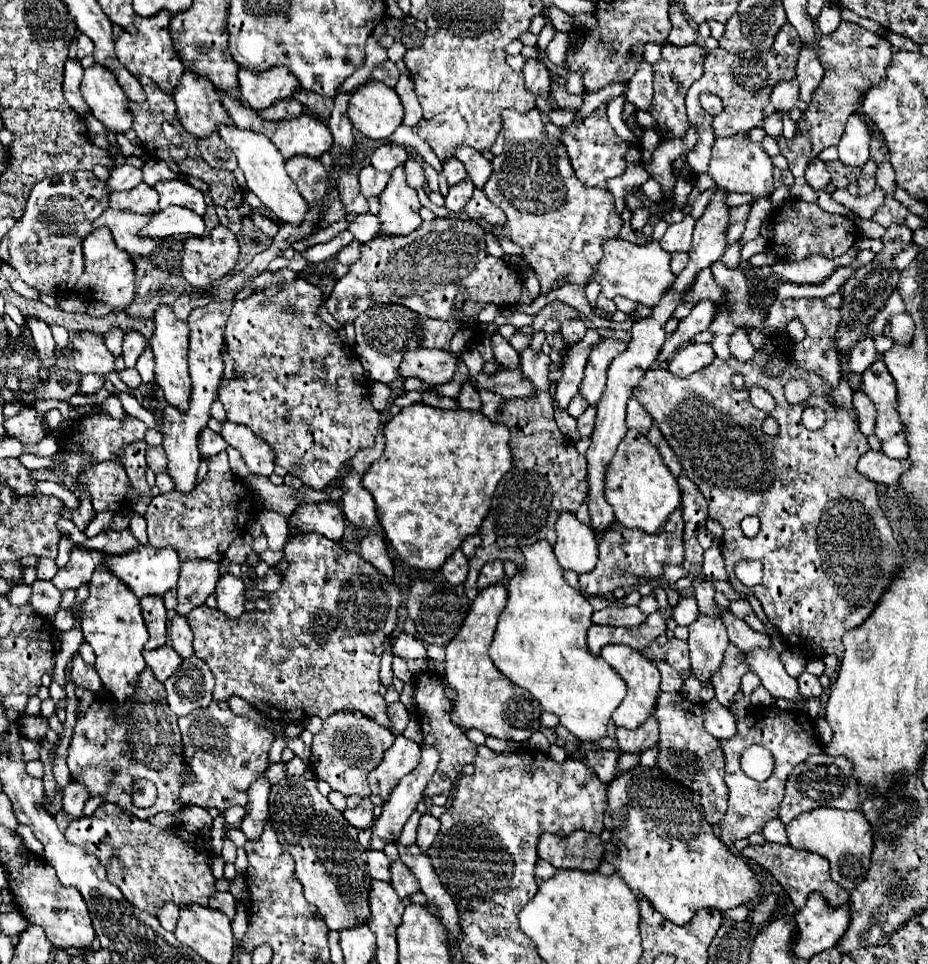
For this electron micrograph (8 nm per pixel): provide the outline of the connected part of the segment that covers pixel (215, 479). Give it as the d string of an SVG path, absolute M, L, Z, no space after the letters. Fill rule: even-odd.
M225 451L215 457L205 457L205 461L209 465L209 471L205 479L193 487L191 493L171 491L153 497L145 513L149 545L173 547L179 553L181 561L195 557L221 561L233 539L245 533L249 521L257 511L257 499L243 483L243 479L231 471ZM205 489L209 489L209 493Z

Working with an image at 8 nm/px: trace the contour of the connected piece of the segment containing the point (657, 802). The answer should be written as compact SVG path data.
M635 765L611 781L607 789L605 827L611 831L611 843L619 847L619 853L607 861L615 865L617 873L635 893L643 893L653 907L675 925L691 921L697 909L715 907L727 911L747 901L757 901L763 895L763 887L747 861L733 855L723 841L713 835L711 823L703 817L699 793L679 785L679 781L671 781L671 777L667 777L659 767Z

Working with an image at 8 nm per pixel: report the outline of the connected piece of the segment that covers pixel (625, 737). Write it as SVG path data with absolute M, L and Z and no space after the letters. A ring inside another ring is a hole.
M651 713L643 725L637 729L623 729L617 727L617 743L627 753L641 753L653 747L659 739L659 723L655 721L655 715Z

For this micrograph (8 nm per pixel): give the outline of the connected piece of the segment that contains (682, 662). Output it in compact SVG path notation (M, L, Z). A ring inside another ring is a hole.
M669 639L665 645L657 645L651 643L647 649L641 651L649 661L653 659L663 659L669 665L673 665L683 679L687 679L689 675L689 653L687 653L687 643L679 641L679 639Z

